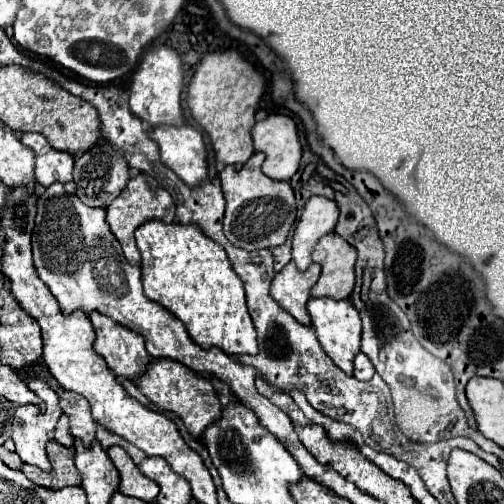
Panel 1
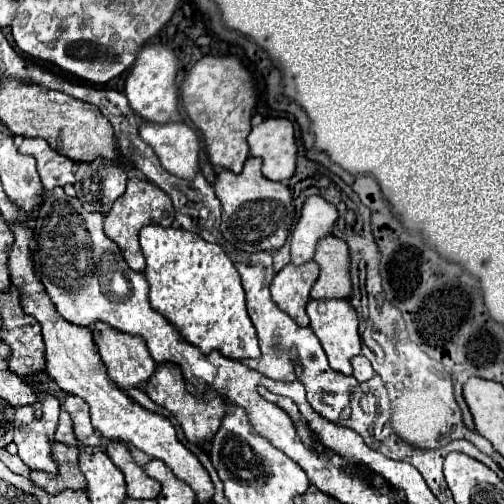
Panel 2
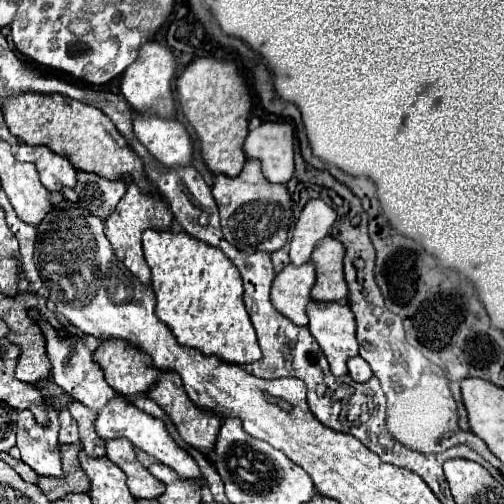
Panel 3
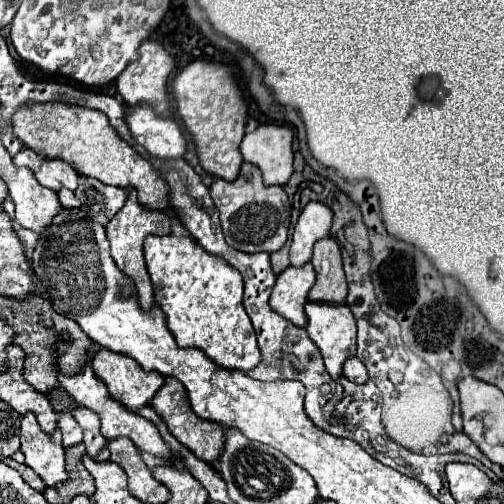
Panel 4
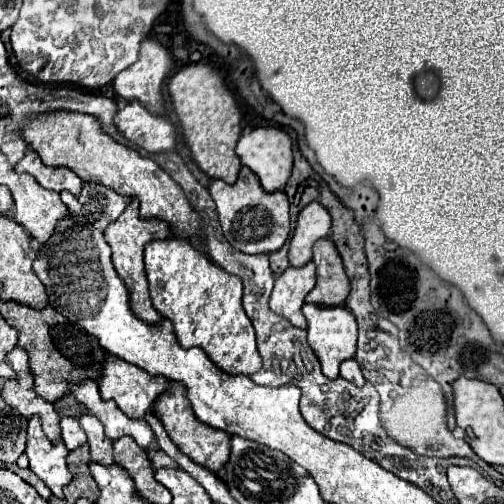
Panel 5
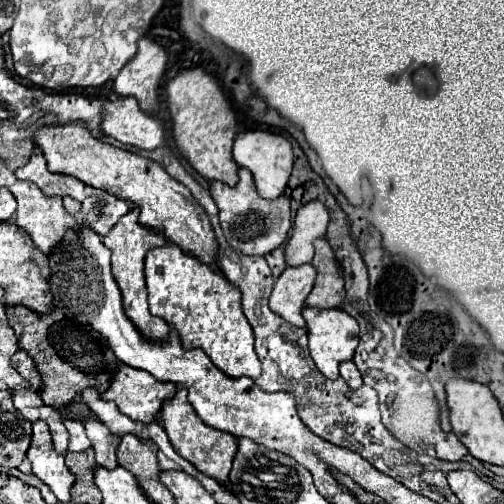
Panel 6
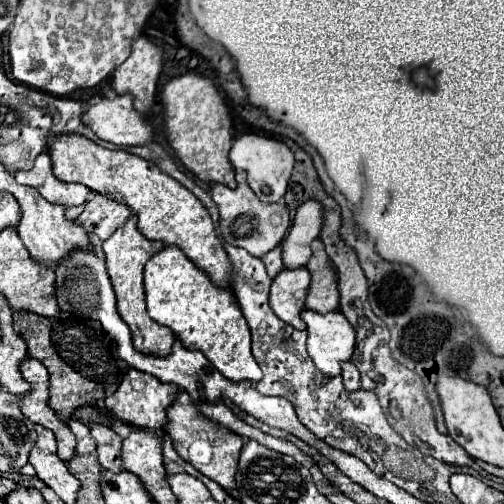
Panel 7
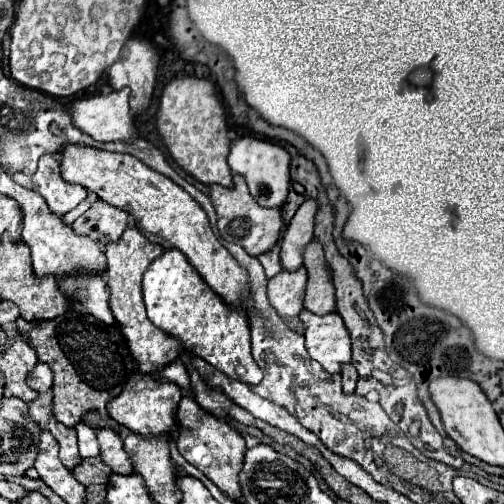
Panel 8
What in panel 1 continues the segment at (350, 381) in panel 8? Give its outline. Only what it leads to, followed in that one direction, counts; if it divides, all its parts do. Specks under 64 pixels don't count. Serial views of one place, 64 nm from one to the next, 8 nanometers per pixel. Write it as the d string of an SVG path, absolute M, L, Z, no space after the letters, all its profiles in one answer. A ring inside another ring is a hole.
M364 352L356 354L356 358L354 358L354 378L356 380L370 380L374 376L374 372L376 370L374 370L372 362L368 360L368 356Z

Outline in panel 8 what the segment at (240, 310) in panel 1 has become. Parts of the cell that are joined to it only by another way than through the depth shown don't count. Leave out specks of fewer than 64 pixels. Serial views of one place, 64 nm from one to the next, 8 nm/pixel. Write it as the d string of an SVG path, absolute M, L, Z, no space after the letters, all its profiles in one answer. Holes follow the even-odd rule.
M164 250L162 256L152 260L144 272L142 292L148 318L160 330L178 338L190 354L204 358L232 380L240 380L252 386L262 380L262 370L250 354L250 328L246 316L240 314L238 308L230 308L204 282L204 278L192 268L180 250Z

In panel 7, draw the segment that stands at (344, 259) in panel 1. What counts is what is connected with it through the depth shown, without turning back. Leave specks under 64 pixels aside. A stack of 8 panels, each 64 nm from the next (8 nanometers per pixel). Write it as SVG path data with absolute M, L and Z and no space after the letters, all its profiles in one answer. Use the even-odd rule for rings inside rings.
M316 238L312 242L312 258L306 268L312 274L310 290L306 296L306 308L316 310L320 314L338 310L338 304L340 304L338 278L336 278L336 270L332 266L320 238Z

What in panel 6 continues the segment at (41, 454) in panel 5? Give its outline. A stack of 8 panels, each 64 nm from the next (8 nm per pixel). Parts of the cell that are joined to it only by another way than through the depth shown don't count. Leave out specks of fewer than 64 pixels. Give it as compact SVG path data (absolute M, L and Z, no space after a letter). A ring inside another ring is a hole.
M42 420L32 424L32 442L28 448L28 460L32 462L32 472L50 486L60 502L70 500L70 486L74 484L74 474L66 468L64 456L52 446L48 426Z

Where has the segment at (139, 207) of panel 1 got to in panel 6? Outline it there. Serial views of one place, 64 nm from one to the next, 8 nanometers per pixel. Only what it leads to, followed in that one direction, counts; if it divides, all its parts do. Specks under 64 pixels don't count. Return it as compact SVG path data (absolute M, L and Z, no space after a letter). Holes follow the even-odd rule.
M134 206L102 238L102 242L112 250L112 274L116 276L116 282L120 284L120 290L122 290L122 296L124 296L124 312L128 314L128 318L134 320L134 324L142 330L142 334L146 334L146 338L152 338L152 340L168 338L168 324L162 318L152 316L150 310L148 310L148 292L146 292L146 278L144 278L146 252L150 248L154 248L154 246L166 244L166 236L162 232L158 232L158 230L142 226L138 222L138 208Z

